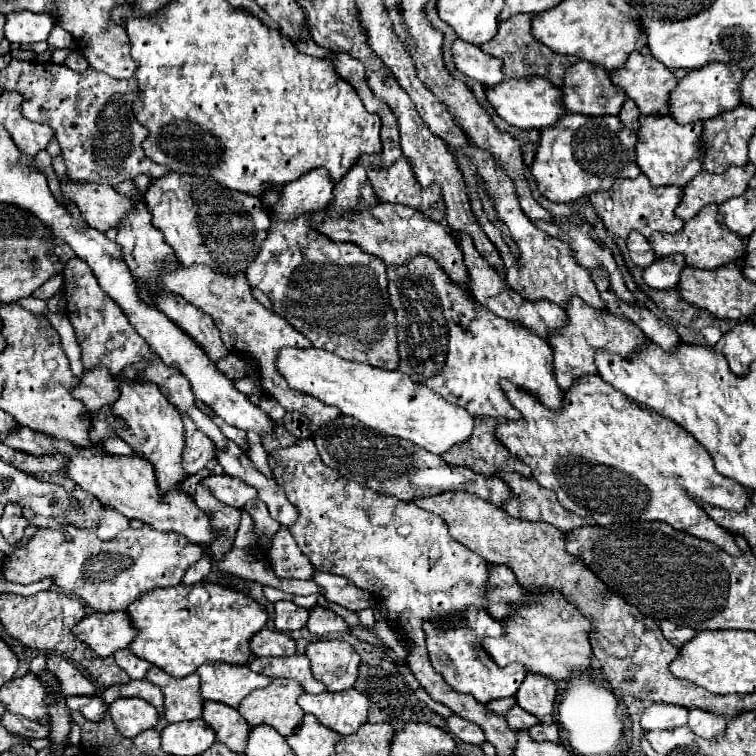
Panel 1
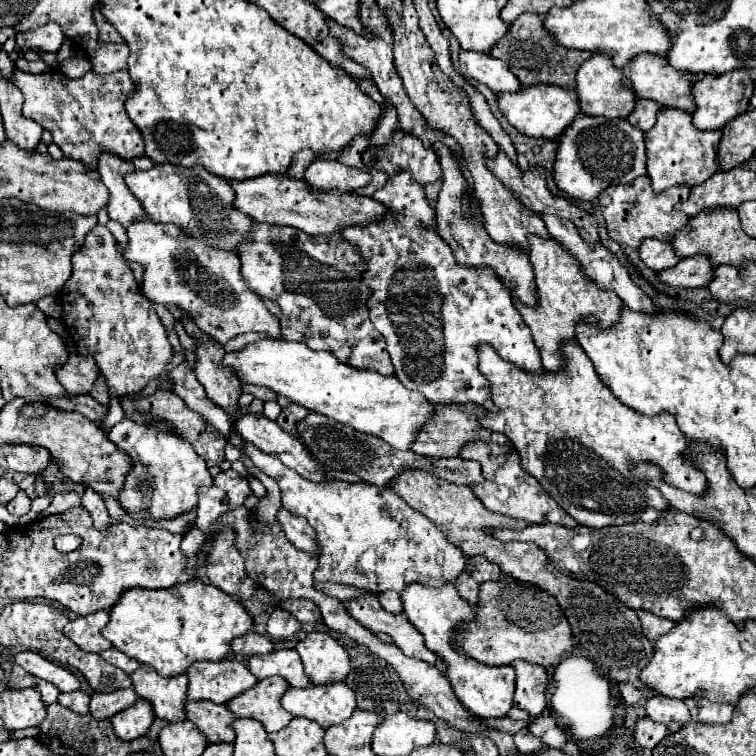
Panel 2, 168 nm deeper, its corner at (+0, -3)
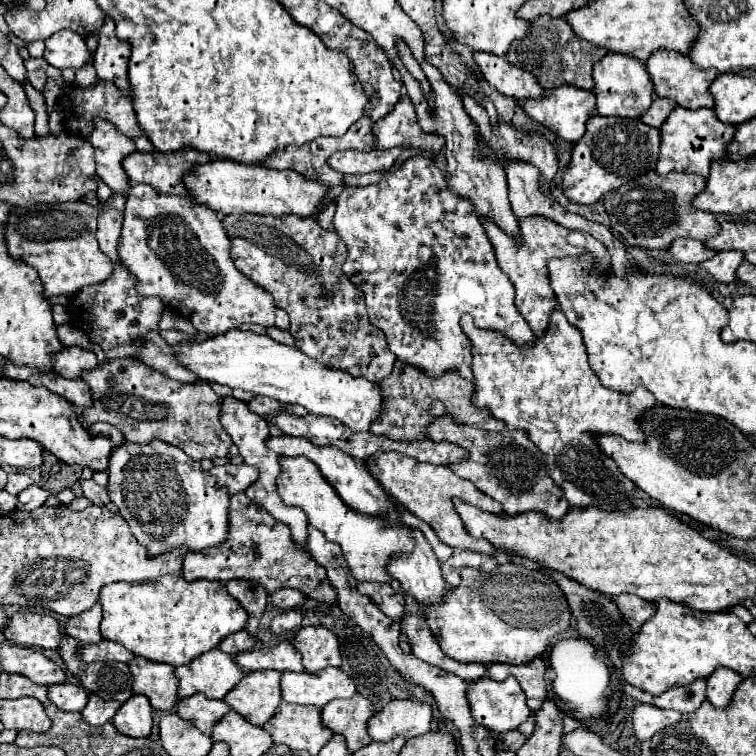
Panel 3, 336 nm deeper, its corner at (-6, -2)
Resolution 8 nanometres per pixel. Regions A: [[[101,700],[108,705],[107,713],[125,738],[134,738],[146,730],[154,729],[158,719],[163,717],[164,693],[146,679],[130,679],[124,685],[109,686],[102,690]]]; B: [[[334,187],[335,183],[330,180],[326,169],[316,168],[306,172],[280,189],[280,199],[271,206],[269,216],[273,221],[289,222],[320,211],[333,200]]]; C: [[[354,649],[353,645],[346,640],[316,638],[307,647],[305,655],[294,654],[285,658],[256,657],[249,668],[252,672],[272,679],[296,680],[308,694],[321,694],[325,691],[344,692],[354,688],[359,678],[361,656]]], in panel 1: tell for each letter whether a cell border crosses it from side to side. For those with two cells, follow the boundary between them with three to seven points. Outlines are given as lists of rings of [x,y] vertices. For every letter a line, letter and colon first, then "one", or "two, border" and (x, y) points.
A: two, border (108, 705), (116, 698), (140, 697), (155, 708), (159, 717)
B: one
C: two, border (305, 655), (310, 662), (311, 673), (324, 684), (327, 690)

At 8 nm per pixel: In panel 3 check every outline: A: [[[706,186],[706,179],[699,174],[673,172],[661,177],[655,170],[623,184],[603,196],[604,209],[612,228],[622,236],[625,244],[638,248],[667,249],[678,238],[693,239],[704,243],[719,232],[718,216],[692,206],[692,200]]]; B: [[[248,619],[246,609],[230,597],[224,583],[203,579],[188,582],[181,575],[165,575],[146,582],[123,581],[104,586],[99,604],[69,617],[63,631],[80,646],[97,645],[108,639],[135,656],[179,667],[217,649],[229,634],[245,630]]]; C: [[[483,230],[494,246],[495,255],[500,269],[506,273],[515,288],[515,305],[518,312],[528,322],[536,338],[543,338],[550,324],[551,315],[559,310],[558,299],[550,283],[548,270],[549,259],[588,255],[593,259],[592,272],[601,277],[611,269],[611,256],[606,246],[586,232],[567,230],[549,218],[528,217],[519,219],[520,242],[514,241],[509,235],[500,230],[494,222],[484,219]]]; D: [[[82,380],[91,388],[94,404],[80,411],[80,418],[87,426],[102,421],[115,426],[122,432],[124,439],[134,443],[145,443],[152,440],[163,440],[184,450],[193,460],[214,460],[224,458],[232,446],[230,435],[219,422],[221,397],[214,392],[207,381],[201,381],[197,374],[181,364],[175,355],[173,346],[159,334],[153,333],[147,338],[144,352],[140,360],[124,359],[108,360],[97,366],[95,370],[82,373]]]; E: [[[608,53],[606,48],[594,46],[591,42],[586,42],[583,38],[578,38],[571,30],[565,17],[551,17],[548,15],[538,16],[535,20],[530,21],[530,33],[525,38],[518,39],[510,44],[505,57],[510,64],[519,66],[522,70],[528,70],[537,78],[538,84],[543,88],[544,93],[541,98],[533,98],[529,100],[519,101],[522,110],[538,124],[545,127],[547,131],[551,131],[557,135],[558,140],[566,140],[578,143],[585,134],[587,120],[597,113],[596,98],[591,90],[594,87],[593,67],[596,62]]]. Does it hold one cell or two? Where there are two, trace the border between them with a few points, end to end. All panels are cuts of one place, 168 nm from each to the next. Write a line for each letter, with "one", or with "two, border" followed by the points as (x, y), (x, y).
A: one
B: two, border (98, 604), (101, 606), (102, 611), (99, 630), (104, 639)
C: one
D: two, border (139, 360), (175, 380), (195, 383), (200, 381)
E: two, border (545, 90), (568, 84), (590, 91)

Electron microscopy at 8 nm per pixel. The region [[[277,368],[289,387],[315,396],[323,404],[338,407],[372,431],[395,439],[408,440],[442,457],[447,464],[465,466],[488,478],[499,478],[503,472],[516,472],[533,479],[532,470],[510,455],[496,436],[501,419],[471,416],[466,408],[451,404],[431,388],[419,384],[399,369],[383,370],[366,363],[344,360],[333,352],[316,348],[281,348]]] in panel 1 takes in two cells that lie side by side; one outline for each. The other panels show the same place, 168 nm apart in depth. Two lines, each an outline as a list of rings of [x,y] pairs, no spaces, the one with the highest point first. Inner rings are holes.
[[[313,347],[281,348],[277,368],[292,389],[315,396],[323,404],[338,407],[343,415],[365,424],[372,431],[408,440],[440,457],[452,447],[467,442],[474,432],[475,416],[471,416],[466,408],[451,404],[399,369],[389,371],[366,363],[347,361],[333,352]]]
[[[487,416],[475,417],[475,427],[472,437],[467,442],[460,446],[452,447],[442,459],[447,464],[456,466],[465,466],[472,469],[472,472],[480,474],[488,478],[499,478],[503,472],[516,472],[524,475],[524,478],[533,479],[532,470],[523,462],[515,459],[515,456],[510,455],[505,446],[503,446],[496,436],[496,428],[501,423],[499,418],[489,418]]]

